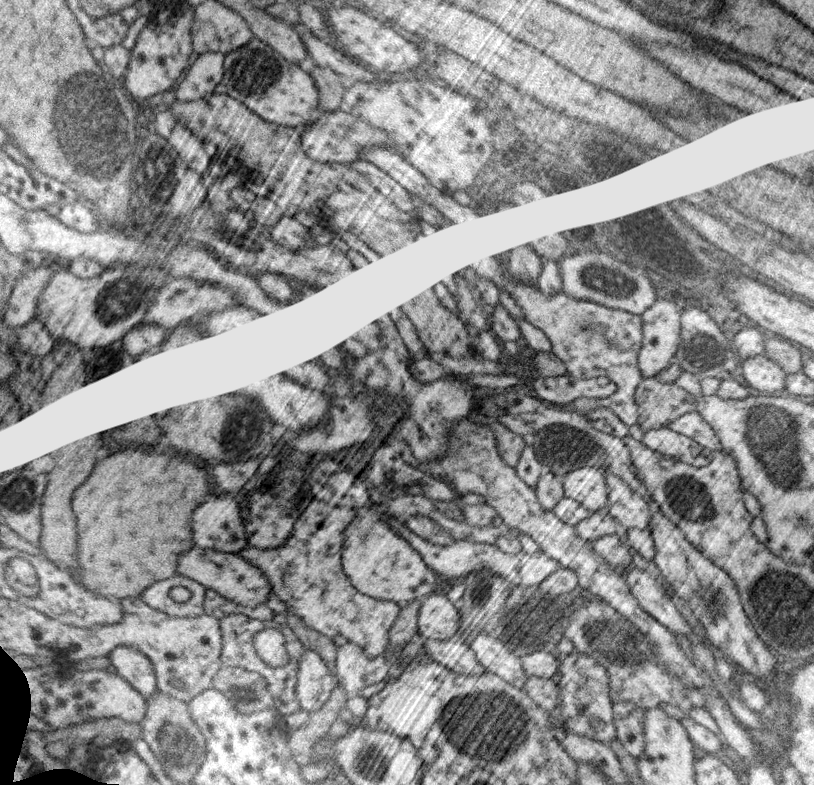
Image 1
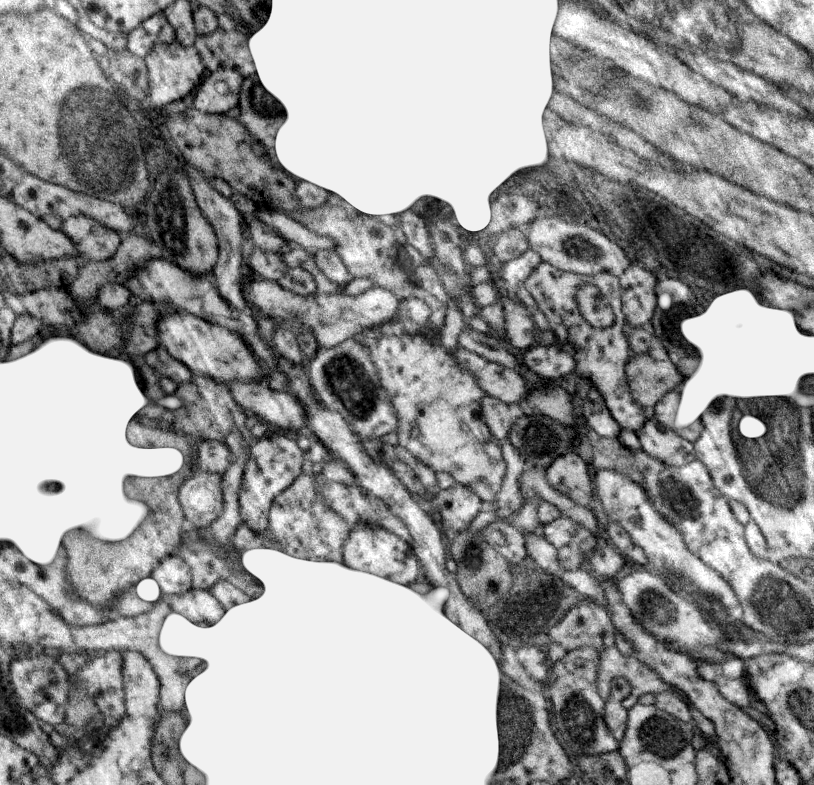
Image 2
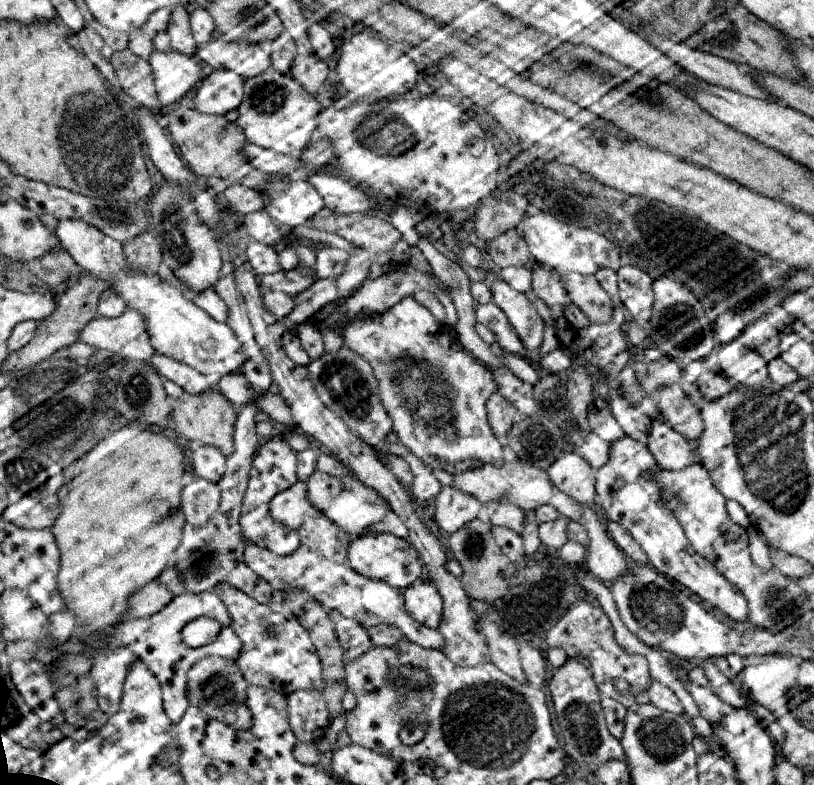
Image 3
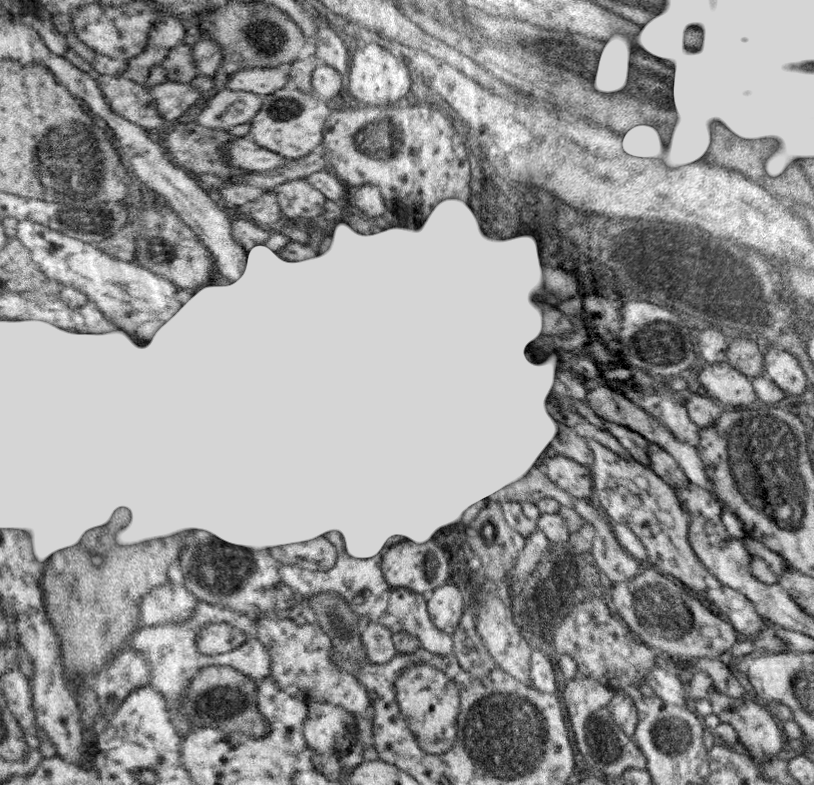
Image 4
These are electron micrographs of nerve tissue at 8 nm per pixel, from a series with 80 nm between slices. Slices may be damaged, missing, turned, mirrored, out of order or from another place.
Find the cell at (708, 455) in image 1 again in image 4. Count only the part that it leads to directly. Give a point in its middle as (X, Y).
(664, 464)

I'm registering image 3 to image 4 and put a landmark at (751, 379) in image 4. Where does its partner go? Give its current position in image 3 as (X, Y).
(765, 364)

